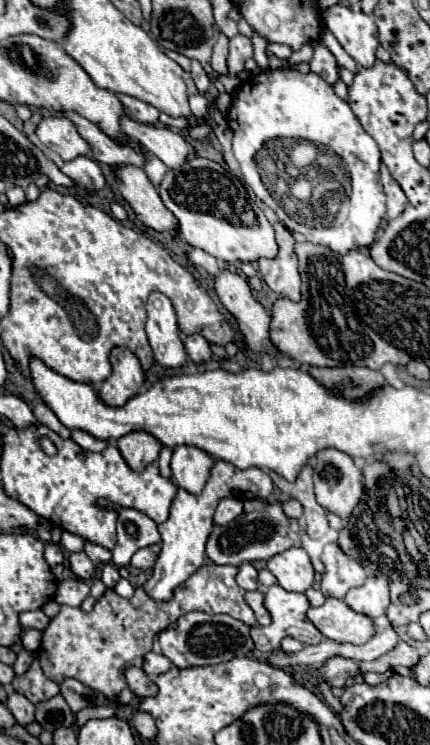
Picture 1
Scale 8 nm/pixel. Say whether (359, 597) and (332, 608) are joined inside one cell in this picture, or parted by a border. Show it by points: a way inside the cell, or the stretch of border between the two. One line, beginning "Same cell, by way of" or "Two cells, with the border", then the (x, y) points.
Two cells, with the border (344, 600), (344, 602), (351, 609), (353, 609), (353, 611), (359, 612), (361, 615), (366, 615), (367, 617), (369, 617), (369, 619), (375, 621)

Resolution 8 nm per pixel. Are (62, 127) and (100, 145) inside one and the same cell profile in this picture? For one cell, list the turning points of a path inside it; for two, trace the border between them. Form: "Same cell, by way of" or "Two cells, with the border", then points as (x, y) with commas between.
Two cells, with the border (62, 113), (67, 119), (75, 123), (76, 130), (79, 130), (81, 137), (88, 141), (88, 146), (91, 146), (92, 156)

